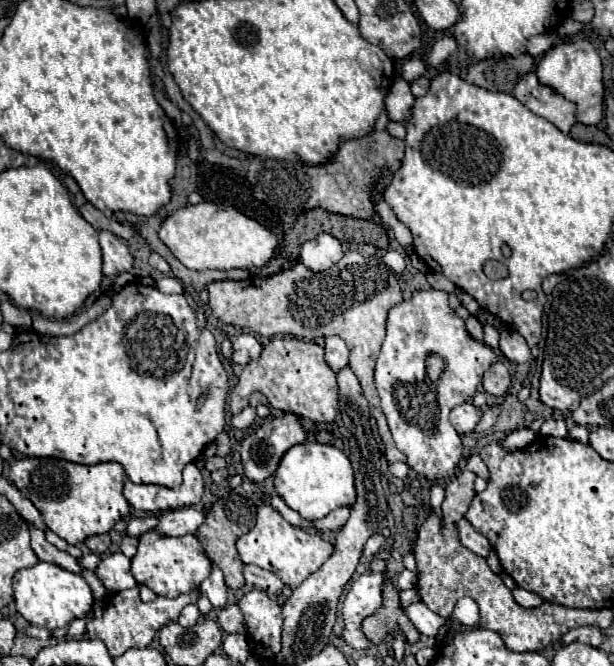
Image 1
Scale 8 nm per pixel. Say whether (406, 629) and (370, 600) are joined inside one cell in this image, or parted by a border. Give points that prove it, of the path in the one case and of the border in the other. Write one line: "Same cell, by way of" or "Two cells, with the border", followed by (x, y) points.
Two cells, with the border (372, 642), (365, 636), (362, 623), (383, 608), (382, 585), (384, 582)

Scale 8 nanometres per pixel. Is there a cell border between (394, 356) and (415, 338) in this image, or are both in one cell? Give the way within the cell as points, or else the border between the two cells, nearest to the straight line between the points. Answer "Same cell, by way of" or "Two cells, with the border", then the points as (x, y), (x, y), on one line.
Same cell, by way of (389, 357), (396, 364)

